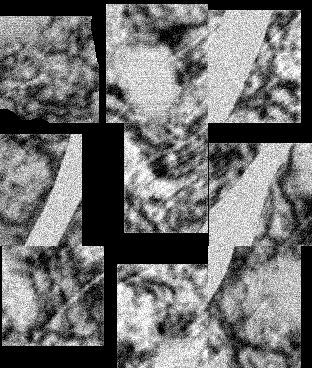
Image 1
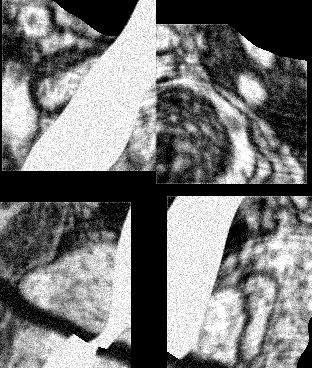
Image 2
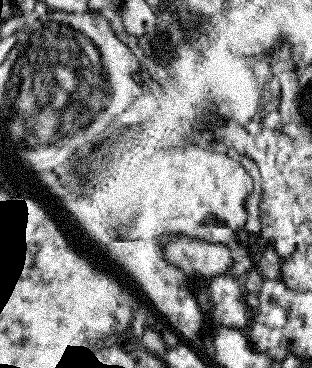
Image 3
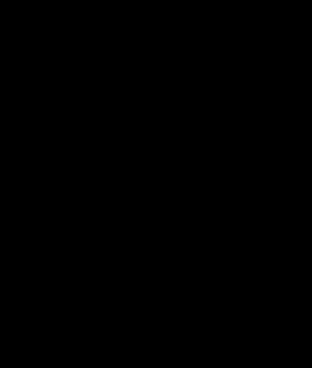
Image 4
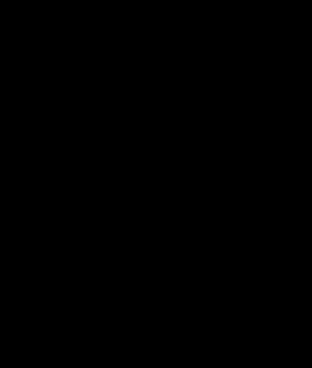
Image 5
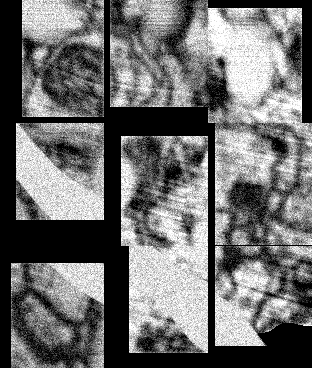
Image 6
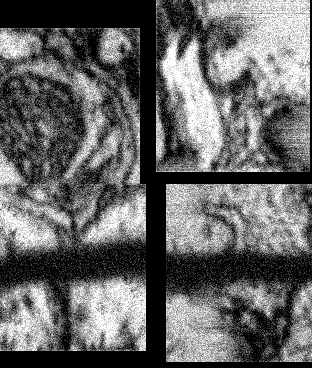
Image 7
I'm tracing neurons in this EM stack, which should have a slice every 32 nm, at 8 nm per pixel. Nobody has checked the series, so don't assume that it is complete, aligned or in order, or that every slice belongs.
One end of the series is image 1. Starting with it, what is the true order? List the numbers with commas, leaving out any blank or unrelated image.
1, 3, 7, 6, 2

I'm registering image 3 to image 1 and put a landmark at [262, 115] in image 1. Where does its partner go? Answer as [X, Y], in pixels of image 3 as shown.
[136, 363]

